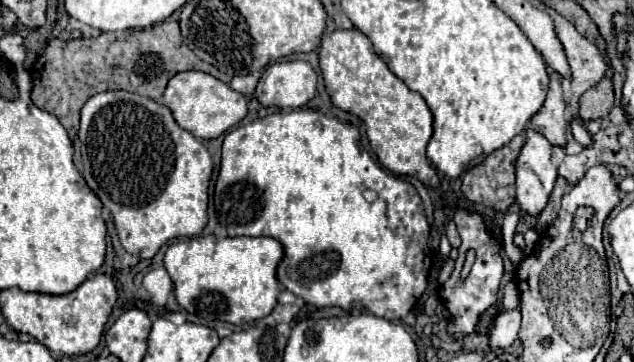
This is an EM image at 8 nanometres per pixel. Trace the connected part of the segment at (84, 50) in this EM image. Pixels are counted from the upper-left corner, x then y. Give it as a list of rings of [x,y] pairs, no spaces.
[[[164,21],[150,29],[142,31],[130,31],[126,35],[110,35],[106,43],[106,33],[92,39],[80,39],[76,41],[76,47],[68,51],[68,41],[50,39],[44,53],[36,59],[32,65],[32,101],[36,107],[46,109],[48,113],[56,115],[58,121],[68,131],[70,139],[78,139],[78,121],[80,121],[80,109],[82,105],[100,91],[116,91],[126,89],[134,91],[138,95],[150,97],[158,103],[162,103],[162,93],[166,89],[166,83],[172,75],[178,71],[198,69],[204,73],[214,75],[216,79],[230,83],[230,77],[220,73],[214,65],[208,65],[200,61],[182,41],[180,27],[176,21]]]

